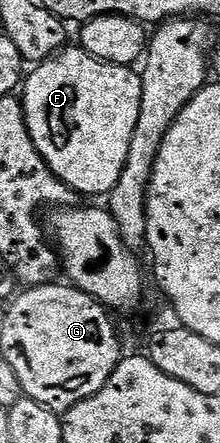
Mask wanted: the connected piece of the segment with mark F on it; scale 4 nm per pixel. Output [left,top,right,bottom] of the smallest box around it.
[21,45,143,196]

